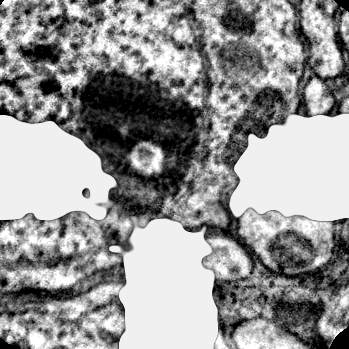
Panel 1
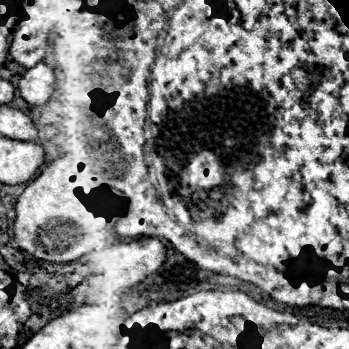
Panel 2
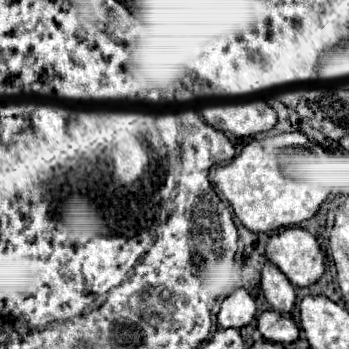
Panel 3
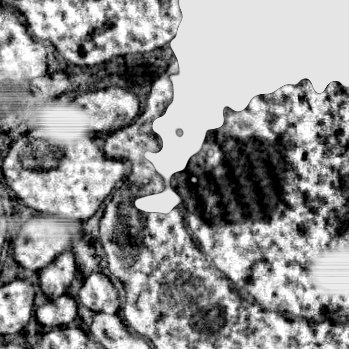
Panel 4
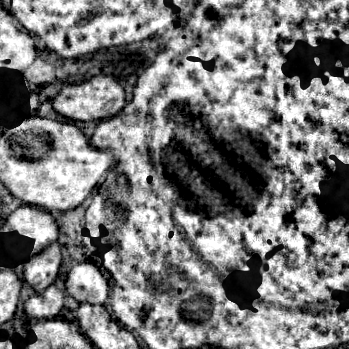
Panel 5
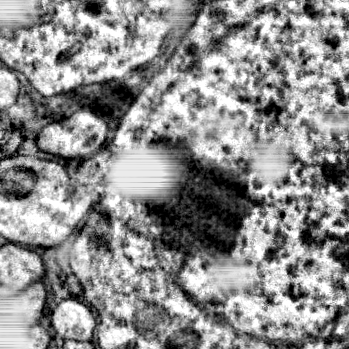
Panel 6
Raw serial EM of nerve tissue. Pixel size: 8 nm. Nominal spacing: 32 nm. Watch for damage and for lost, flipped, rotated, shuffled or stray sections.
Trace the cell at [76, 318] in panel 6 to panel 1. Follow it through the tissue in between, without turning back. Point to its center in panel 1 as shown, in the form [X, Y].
[319, 98]

